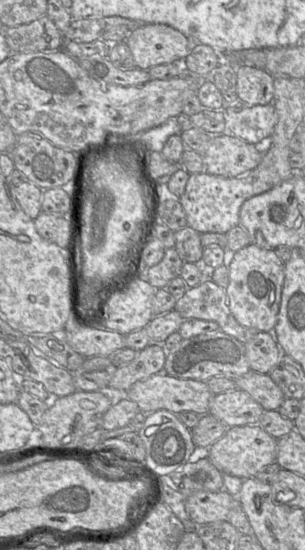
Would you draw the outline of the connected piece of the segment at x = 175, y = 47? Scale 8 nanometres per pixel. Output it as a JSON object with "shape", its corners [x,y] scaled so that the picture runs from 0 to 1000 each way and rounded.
{"shape":[[[528,42],[459,47],[407,76],[436,100],[443,122],[472,127],[607,107],[656,80],[587,55]]]}

